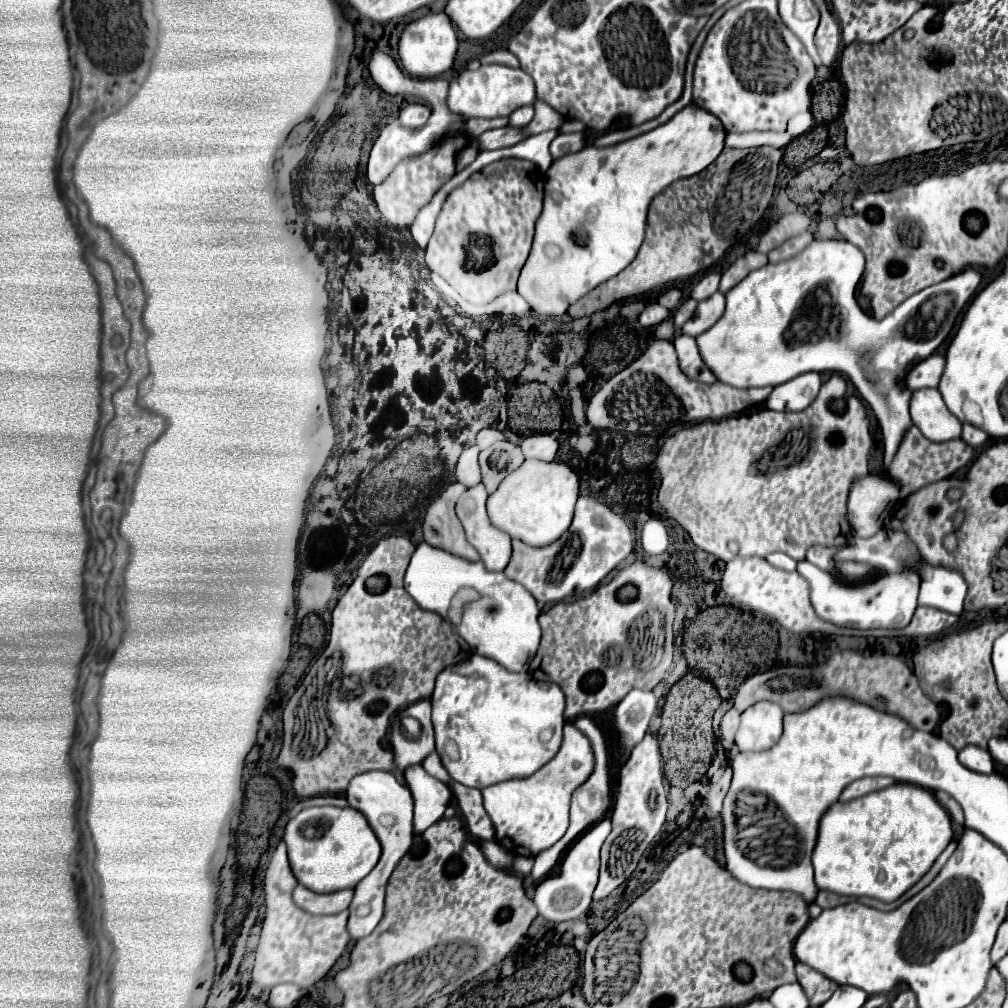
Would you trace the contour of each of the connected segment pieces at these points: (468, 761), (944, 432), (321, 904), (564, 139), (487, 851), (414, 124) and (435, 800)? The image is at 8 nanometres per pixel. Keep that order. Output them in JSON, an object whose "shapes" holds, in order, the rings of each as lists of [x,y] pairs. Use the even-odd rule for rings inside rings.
{"shapes":[[[[473,654],[461,664],[441,670],[435,678],[435,690],[431,696],[433,706],[433,728],[435,728],[435,750],[441,756],[445,770],[451,780],[483,790],[495,782],[505,782],[513,778],[527,778],[547,764],[559,750],[563,740],[563,710],[565,696],[557,684],[537,682],[525,672],[509,672],[491,658]],[[453,740],[457,746],[455,758],[445,752],[445,742]]],[[[921,388],[911,398],[913,424],[931,440],[947,442],[961,438],[963,424],[947,410],[941,394],[935,388]]],[[[297,886],[293,892],[293,902],[309,914],[339,914],[349,908],[353,890],[339,890],[333,894],[315,894],[305,886]]],[[[557,134],[551,142],[551,156],[561,158],[561,152],[579,152],[585,146],[583,134]]],[[[481,840],[481,850],[495,868],[501,868],[501,870],[511,868],[511,852],[507,852],[501,844]]],[[[405,104],[399,110],[399,122],[405,128],[419,128],[429,120],[429,114],[431,110],[423,104]]],[[[417,764],[405,770],[405,780],[415,800],[415,834],[423,834],[431,824],[435,824],[443,816],[445,808],[449,806],[451,792],[443,782],[429,776]]]]}

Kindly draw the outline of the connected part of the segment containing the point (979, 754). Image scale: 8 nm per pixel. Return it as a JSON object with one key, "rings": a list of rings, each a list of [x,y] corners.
{"rings":[[[975,746],[963,748],[959,752],[959,762],[965,768],[969,768],[973,772],[979,772],[979,774],[991,774],[991,772],[995,772],[995,764],[993,764],[989,752],[981,750],[981,748],[975,748]]]}

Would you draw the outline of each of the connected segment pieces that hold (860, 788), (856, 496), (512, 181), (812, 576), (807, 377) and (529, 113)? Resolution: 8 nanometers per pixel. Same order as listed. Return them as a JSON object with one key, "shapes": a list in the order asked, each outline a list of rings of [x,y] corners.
{"shapes":[[[[861,778],[861,780],[855,780],[851,782],[843,792],[841,792],[841,802],[849,802],[849,800],[855,800],[855,798],[861,798],[869,792],[875,792],[875,790],[881,790],[881,788],[887,788],[895,784],[893,778]]],[[[867,474],[857,480],[849,494],[847,520],[859,538],[879,532],[885,516],[899,500],[899,488],[889,476]]],[[[507,158],[489,164],[447,196],[433,238],[425,250],[425,262],[429,270],[441,274],[463,296],[479,302],[491,302],[501,292],[517,288],[517,278],[531,252],[535,222],[541,210],[543,210],[543,176],[531,162]]],[[[807,560],[799,562],[797,572],[811,584],[811,602],[815,612],[837,626],[859,629],[896,629],[905,628],[917,608],[919,594],[919,572],[905,570],[897,574],[883,574],[875,580],[861,584],[843,584],[835,576],[815,568]]],[[[817,372],[797,376],[787,384],[775,386],[769,398],[765,400],[765,408],[775,412],[801,412],[815,400],[819,386],[821,378]]],[[[533,106],[517,108],[517,110],[509,116],[509,124],[511,124],[511,126],[527,126],[531,120],[533,120]]]]}

